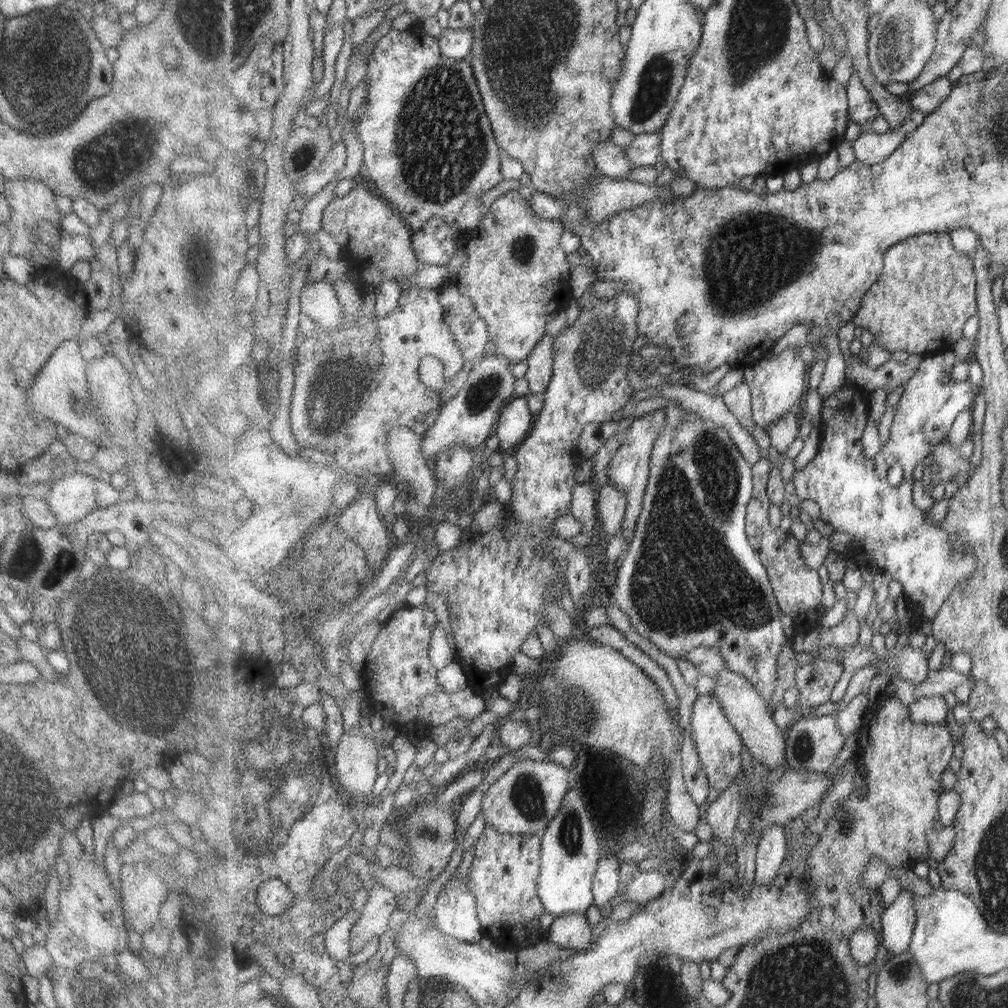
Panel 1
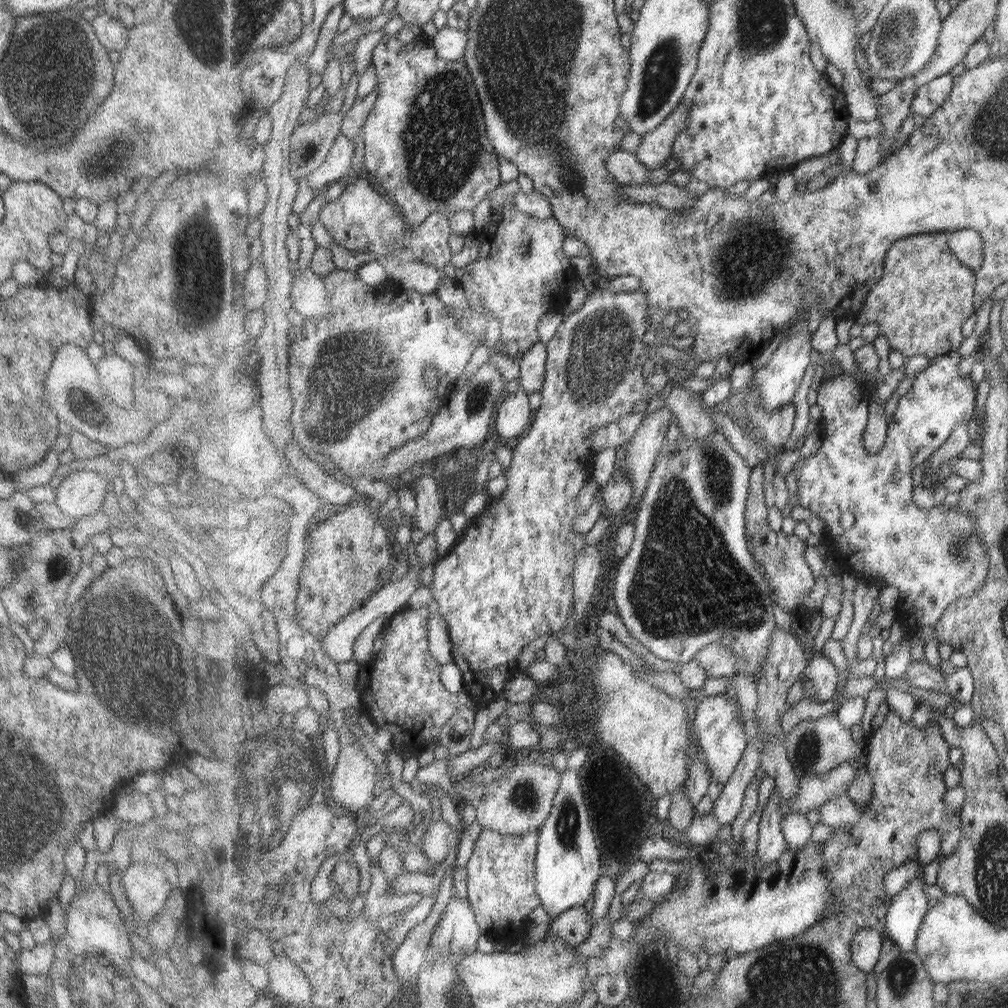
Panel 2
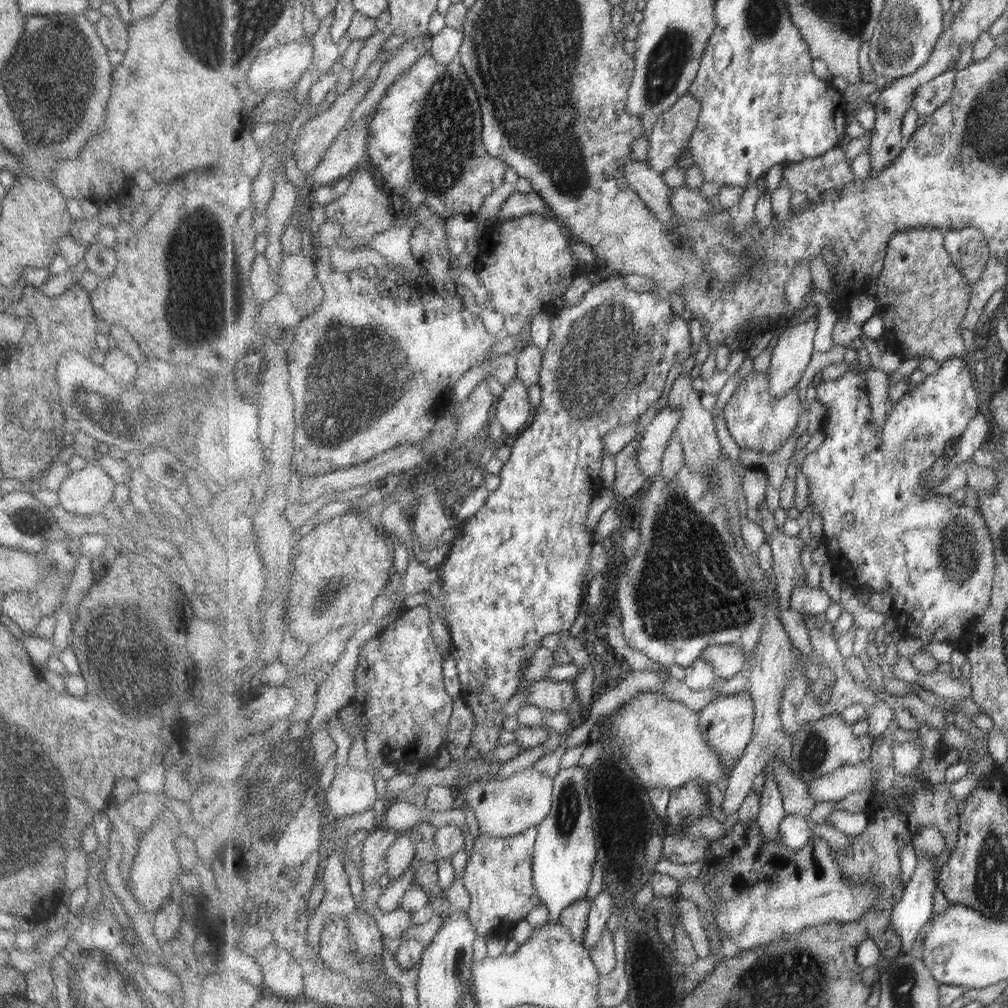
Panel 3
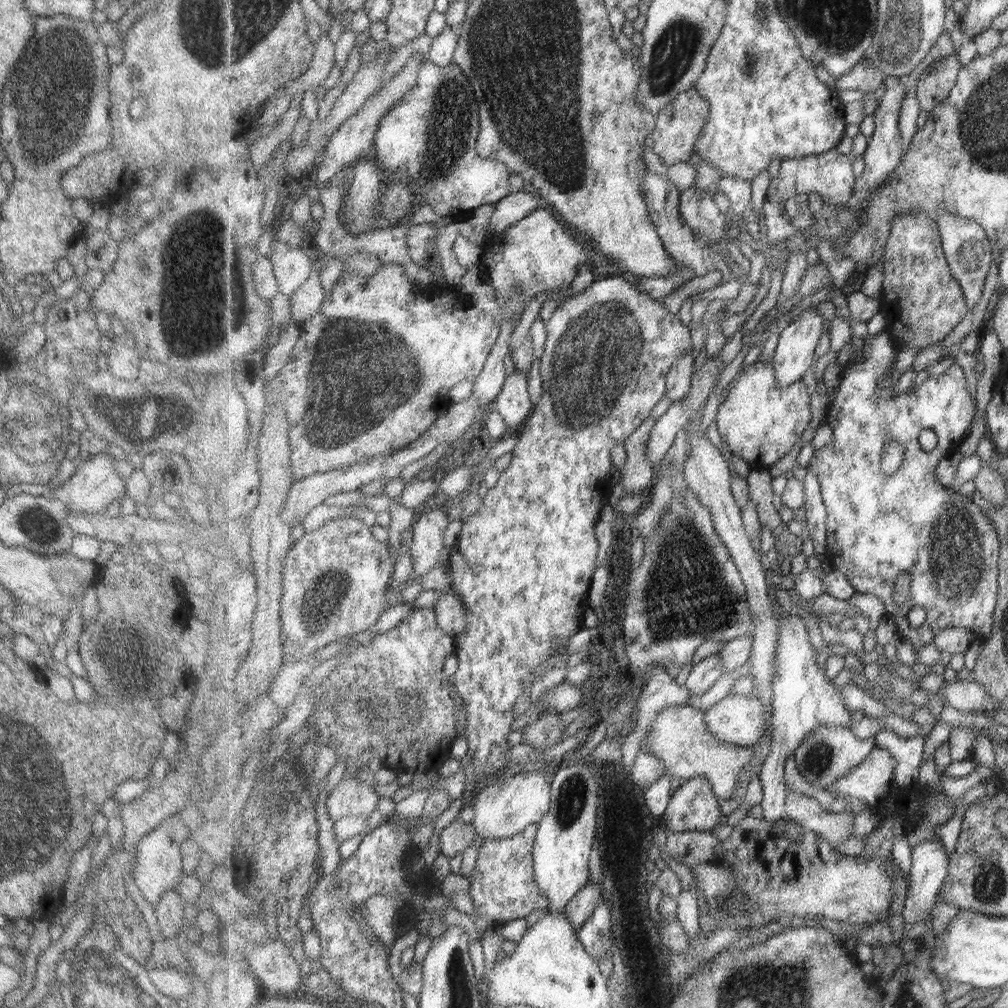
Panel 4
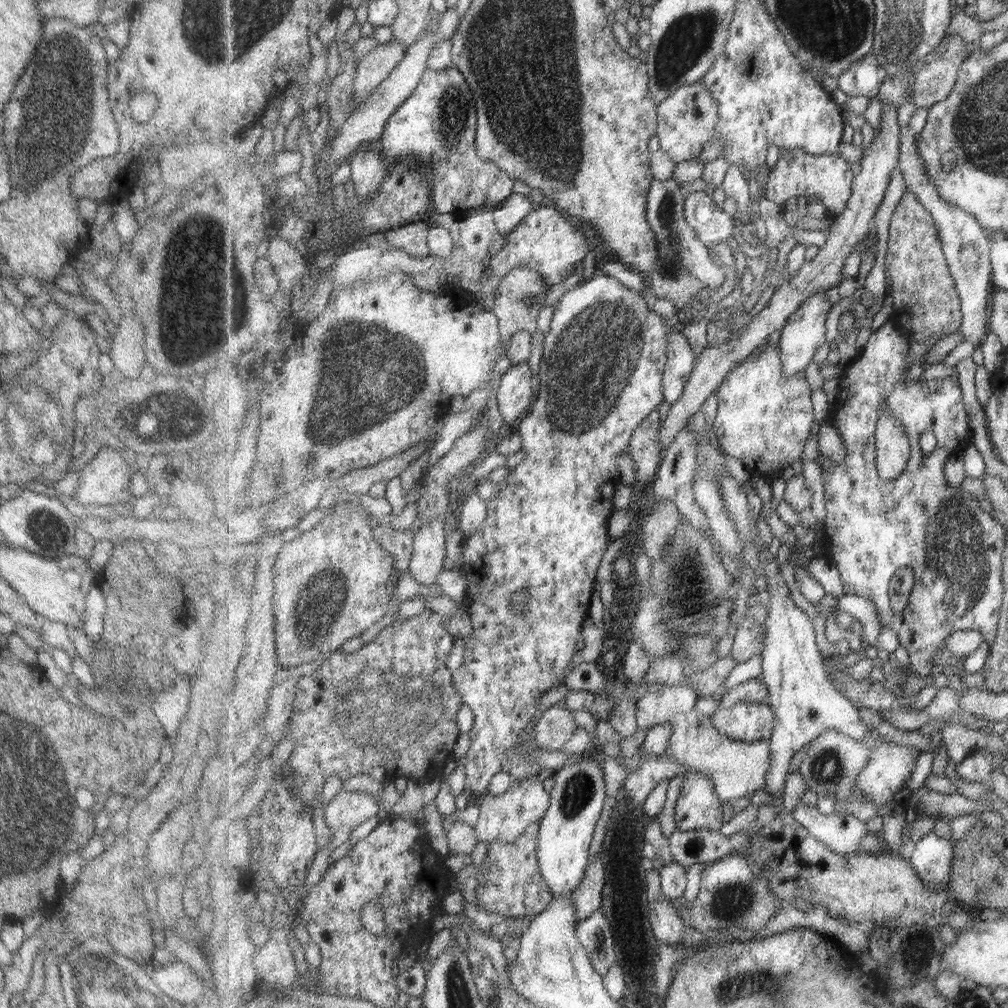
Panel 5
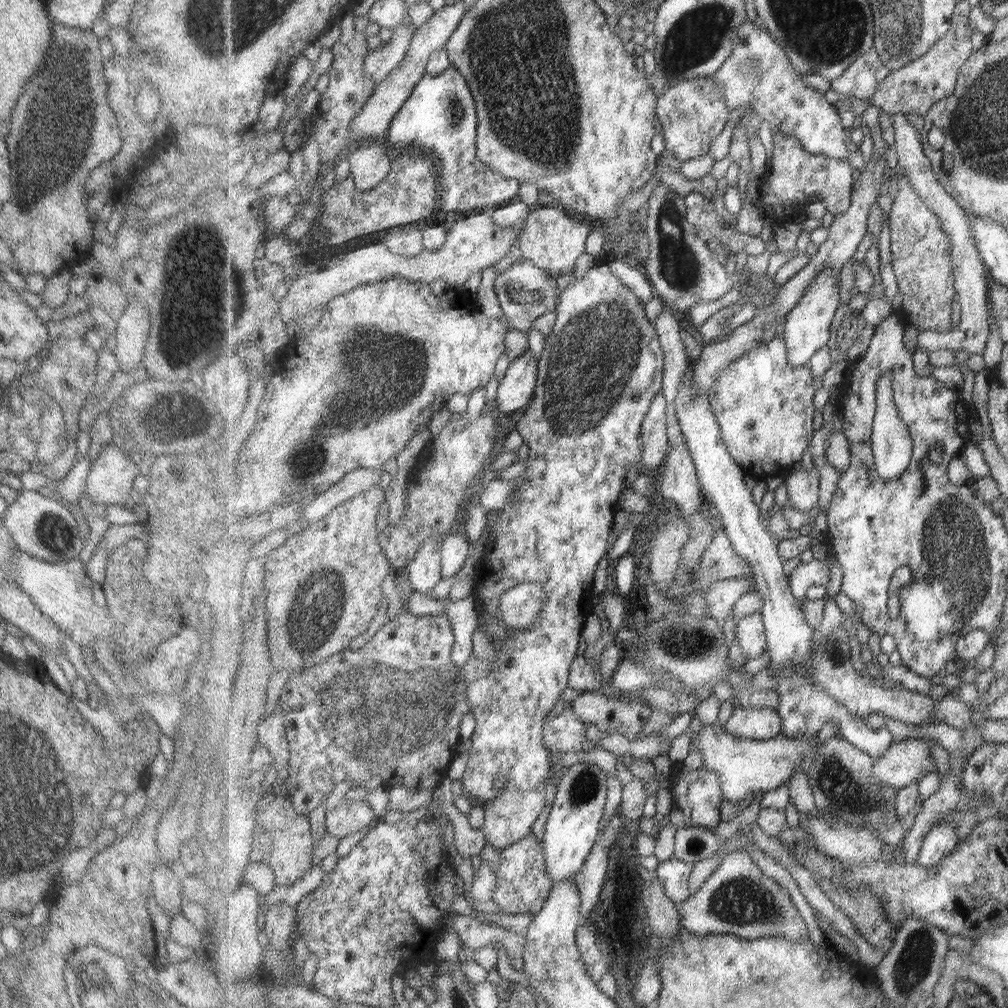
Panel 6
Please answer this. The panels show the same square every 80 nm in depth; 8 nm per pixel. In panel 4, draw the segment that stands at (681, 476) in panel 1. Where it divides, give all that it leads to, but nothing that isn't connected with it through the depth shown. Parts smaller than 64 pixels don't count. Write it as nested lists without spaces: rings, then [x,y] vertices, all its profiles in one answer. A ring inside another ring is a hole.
[[[688,484],[686,488],[680,488],[680,490],[673,491],[670,506],[669,512],[667,512],[667,514],[663,516],[663,520],[660,520],[660,523],[658,523],[659,530],[655,530],[655,534],[651,536],[651,542],[649,542],[647,548],[645,548],[645,560],[629,574],[629,582],[627,582],[626,586],[624,642],[626,643],[626,653],[628,654],[629,660],[631,660],[631,668],[633,668],[631,673],[633,678],[636,679],[641,679],[646,673],[646,668],[651,664],[676,664],[681,665],[682,667],[689,664],[689,662],[693,660],[693,654],[697,652],[697,648],[699,648],[701,644],[705,644],[707,640],[717,643],[728,643],[740,636],[751,635],[753,637],[754,634],[754,618],[751,607],[749,606],[749,595],[746,584],[741,578],[741,573],[738,571],[737,565],[733,562],[729,549],[725,547],[721,537],[717,534],[716,528],[714,528],[713,517],[711,516],[708,506],[705,506],[696,498],[696,494],[694,494],[694,490],[690,488],[690,484]]]

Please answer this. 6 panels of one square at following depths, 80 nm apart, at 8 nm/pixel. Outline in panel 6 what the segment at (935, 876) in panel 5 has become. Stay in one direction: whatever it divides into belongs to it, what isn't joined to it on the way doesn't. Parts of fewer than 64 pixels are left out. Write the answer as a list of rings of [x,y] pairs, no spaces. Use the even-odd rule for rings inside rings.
[[[955,824],[937,825],[927,836],[917,862],[925,868],[937,866],[941,860],[953,854],[960,843]]]

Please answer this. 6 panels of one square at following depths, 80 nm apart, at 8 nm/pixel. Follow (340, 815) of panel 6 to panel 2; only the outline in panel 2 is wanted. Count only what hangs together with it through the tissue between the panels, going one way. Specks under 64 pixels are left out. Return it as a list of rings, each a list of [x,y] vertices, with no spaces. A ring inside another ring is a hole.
[[[356,742],[340,752],[330,779],[331,798],[339,810],[355,814],[357,810],[370,806],[377,796],[378,767]]]

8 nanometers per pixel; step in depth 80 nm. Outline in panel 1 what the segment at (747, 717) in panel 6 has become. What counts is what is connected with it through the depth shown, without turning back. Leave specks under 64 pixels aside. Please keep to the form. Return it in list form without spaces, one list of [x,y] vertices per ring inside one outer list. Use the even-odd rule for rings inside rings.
[[[715,694],[698,696],[693,703],[691,715],[692,735],[695,745],[697,745],[697,754],[701,758],[701,764],[705,768],[705,774],[709,778],[711,788],[717,789],[720,793],[727,791],[742,772],[743,758],[743,740],[741,733],[733,726],[729,720],[721,700]]]

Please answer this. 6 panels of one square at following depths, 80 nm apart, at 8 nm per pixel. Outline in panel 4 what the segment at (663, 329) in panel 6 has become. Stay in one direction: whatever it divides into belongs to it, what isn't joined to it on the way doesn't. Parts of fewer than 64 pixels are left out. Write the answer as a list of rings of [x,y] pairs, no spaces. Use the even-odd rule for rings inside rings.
[[[691,351],[681,355],[672,362],[671,370],[667,375],[667,392],[673,403],[685,400],[692,385],[692,376],[695,372],[695,358]]]

